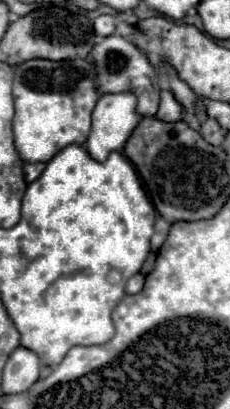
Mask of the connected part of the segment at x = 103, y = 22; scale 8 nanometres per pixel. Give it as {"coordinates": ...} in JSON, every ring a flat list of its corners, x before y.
{"coordinates":[[97,16,93,20,93,28,97,36,111,36,115,32,115,26,117,26,115,16]]}

